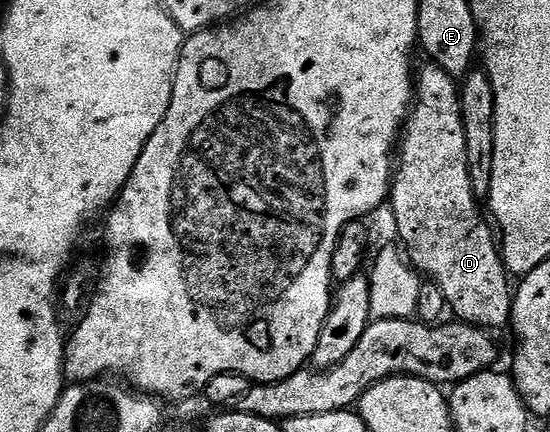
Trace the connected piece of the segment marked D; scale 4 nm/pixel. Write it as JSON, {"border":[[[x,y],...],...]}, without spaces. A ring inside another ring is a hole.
{"border":[[[426,62],[424,66],[415,79],[415,102],[403,124],[399,166],[391,184],[393,219],[397,222],[400,246],[414,268],[441,287],[448,310],[452,314],[454,311],[460,322],[486,329],[508,328],[513,317],[515,291],[511,283],[509,287],[511,276],[499,250],[498,236],[492,226],[489,228],[485,224],[481,207],[477,204],[480,203],[479,197],[473,192],[471,173],[467,167],[467,137],[463,129],[459,83],[433,63]]]}

